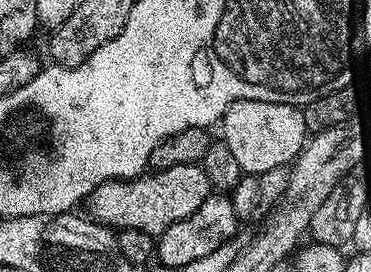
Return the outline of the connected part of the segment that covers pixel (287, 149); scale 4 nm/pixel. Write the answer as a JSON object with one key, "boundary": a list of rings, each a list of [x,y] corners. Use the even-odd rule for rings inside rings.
{"boundary":[[[236,100],[226,107],[220,123],[220,138],[228,144],[232,156],[236,156],[236,164],[240,164],[243,174],[272,172],[272,168],[289,167],[298,157],[308,131],[301,113],[292,107],[290,102],[264,100]]]}

